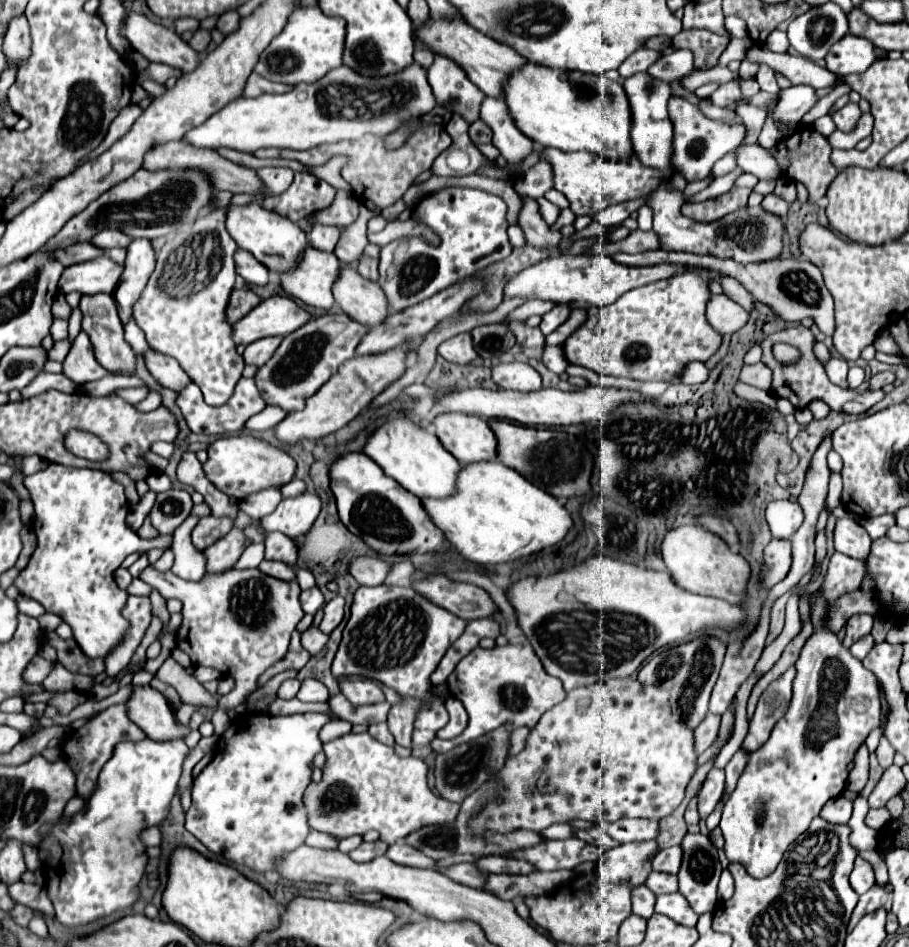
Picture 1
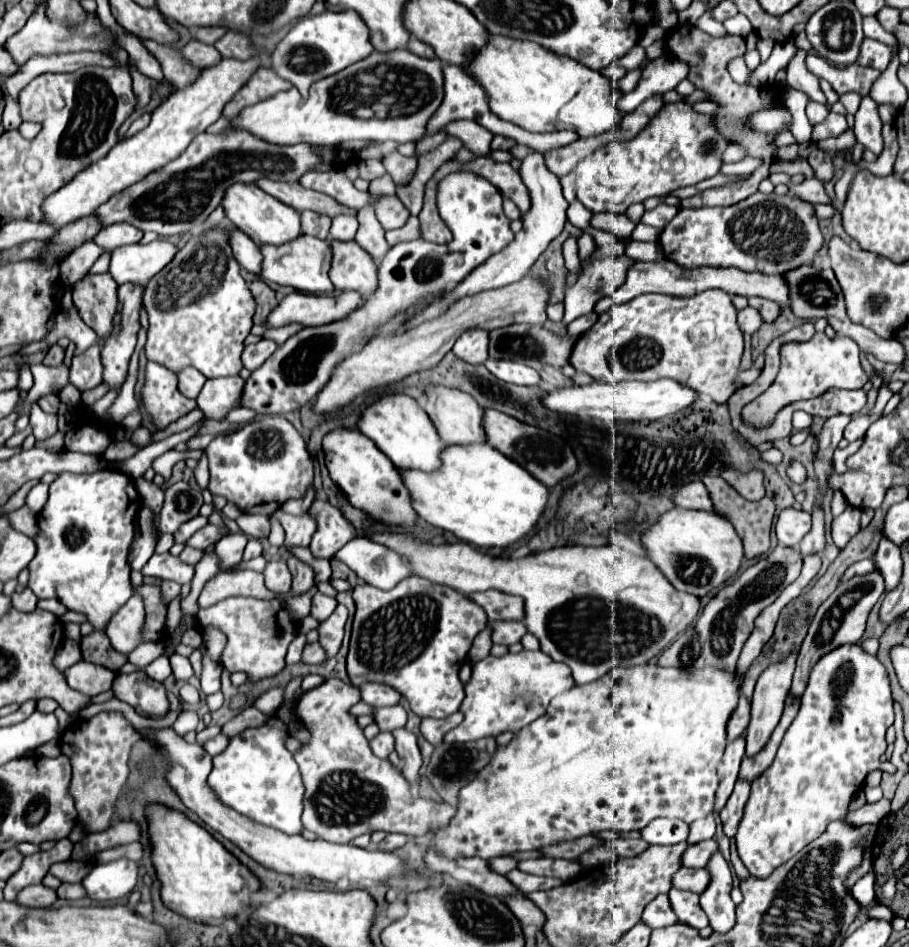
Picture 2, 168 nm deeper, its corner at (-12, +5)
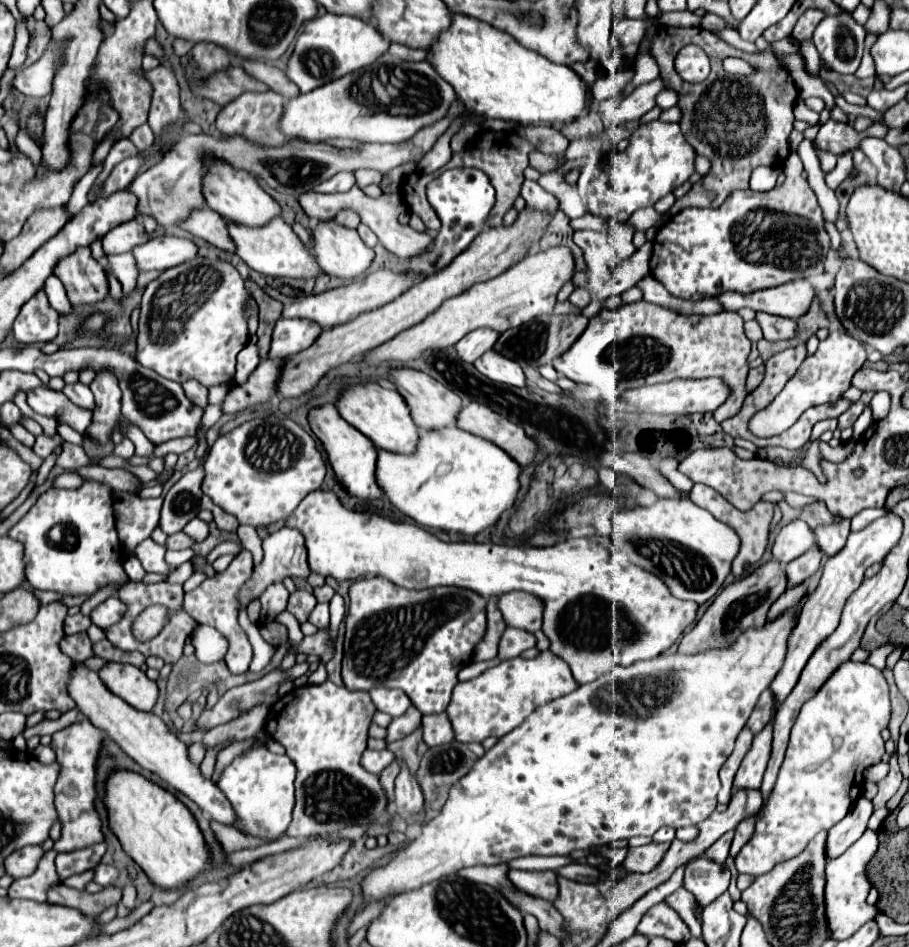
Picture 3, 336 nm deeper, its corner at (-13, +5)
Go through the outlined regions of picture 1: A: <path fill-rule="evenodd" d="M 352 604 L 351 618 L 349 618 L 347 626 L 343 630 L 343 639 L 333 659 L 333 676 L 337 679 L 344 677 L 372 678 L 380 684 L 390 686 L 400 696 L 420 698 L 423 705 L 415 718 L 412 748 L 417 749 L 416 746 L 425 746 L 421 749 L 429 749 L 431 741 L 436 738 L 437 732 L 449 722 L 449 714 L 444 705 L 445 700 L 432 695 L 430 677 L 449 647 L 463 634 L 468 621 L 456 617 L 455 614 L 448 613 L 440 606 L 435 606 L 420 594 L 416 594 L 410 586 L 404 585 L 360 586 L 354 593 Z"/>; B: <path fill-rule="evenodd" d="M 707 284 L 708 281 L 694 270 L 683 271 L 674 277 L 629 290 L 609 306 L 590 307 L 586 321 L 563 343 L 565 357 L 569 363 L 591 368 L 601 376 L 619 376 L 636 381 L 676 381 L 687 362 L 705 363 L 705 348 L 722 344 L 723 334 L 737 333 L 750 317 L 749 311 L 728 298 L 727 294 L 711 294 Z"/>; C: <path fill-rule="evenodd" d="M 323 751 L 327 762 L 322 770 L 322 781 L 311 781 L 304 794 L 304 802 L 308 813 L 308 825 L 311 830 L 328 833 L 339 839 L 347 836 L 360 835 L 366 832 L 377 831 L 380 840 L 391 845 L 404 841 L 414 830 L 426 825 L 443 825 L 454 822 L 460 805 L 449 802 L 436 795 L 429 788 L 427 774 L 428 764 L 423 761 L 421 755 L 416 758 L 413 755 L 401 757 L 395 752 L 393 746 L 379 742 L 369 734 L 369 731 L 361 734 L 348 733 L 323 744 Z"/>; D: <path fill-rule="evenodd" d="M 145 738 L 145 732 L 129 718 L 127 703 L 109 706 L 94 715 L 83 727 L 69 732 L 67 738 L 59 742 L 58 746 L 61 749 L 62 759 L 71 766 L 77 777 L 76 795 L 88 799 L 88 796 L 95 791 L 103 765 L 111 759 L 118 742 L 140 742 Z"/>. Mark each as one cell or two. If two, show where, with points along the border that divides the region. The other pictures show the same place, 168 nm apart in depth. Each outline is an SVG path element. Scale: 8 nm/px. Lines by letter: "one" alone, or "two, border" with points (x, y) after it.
A: one
B: two, border (710, 293), (705, 304), (705, 317), (721, 335)
C: one
D: one

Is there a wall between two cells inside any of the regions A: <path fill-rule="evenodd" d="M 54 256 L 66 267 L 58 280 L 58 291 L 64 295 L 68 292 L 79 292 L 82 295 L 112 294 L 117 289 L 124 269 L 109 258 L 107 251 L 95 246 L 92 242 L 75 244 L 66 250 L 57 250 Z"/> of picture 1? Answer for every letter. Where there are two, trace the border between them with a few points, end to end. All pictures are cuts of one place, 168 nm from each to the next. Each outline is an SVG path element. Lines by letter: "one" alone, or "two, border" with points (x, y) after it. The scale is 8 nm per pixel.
A: two, border (106, 254), (87, 261), (73, 263), (66, 267)

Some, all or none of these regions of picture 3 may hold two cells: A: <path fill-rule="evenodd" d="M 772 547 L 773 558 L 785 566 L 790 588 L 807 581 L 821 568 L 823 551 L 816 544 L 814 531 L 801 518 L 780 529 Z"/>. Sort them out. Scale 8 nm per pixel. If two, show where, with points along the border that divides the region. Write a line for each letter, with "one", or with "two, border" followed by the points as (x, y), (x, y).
A: two, border (814, 546), (808, 548), (796, 558), (789, 560), (784, 565)

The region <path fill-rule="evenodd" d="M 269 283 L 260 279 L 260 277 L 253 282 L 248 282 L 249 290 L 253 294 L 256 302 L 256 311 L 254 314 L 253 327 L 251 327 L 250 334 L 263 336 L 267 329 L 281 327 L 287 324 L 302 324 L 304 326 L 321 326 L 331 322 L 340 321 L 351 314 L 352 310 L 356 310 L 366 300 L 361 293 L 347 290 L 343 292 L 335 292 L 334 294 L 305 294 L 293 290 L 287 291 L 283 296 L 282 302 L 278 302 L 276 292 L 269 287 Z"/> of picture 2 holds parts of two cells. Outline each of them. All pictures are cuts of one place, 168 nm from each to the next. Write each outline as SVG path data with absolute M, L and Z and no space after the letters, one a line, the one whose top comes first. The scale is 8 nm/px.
M260 277L253 282L248 282L249 290L251 290L256 302L254 314L254 322L256 324L264 324L271 311L278 306L276 292L269 285L268 282L260 279Z
M293 290L292 292L287 291L283 296L282 302L278 302L278 306L268 315L266 322L264 324L253 324L250 334L263 336L267 329L281 327L287 324L302 324L310 327L340 321L346 318L348 314L351 314L352 310L356 310L360 307L365 300L366 298L363 298L361 293L352 290L322 295L305 294L297 292L297 290Z

